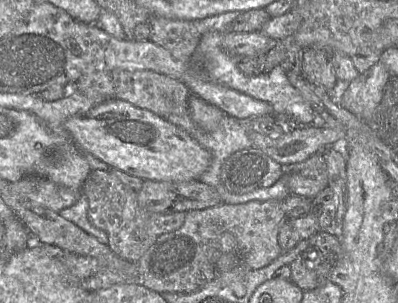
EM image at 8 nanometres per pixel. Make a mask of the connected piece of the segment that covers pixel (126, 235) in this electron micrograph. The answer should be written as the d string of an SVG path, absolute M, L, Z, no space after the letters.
M92 170L82 192L88 198L91 224L106 232L109 248L129 262L136 263L159 236L179 229L185 221L186 212L163 214L143 209L138 203L137 191L123 184L110 170Z

